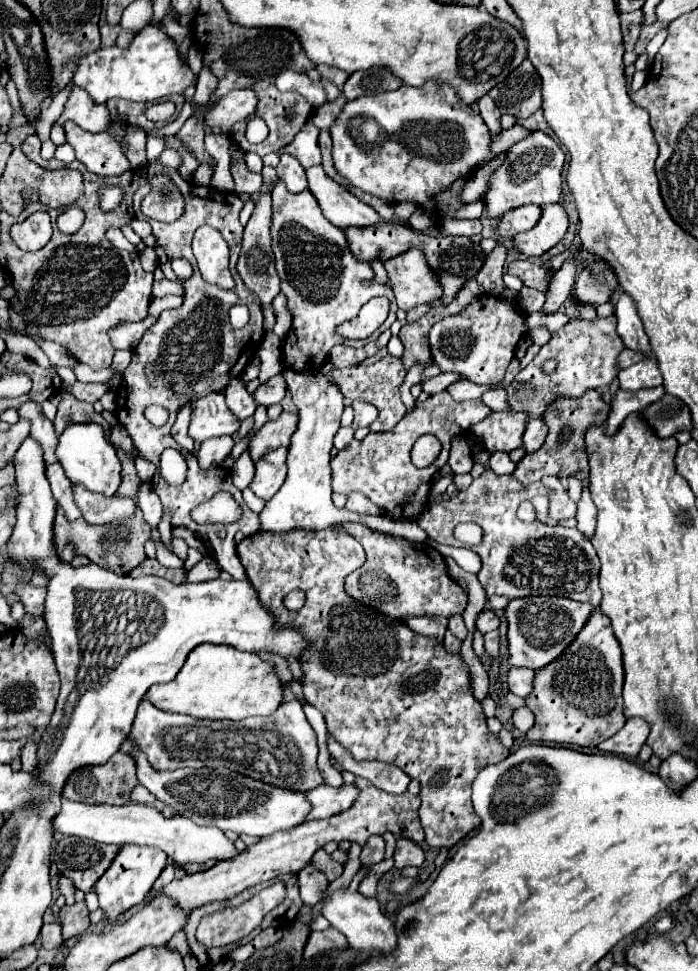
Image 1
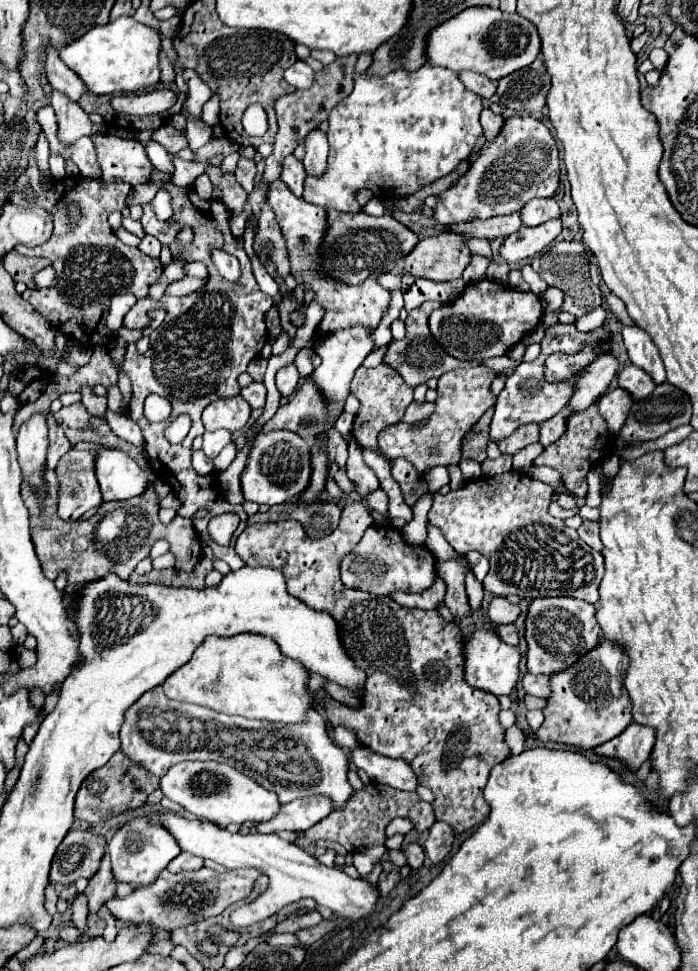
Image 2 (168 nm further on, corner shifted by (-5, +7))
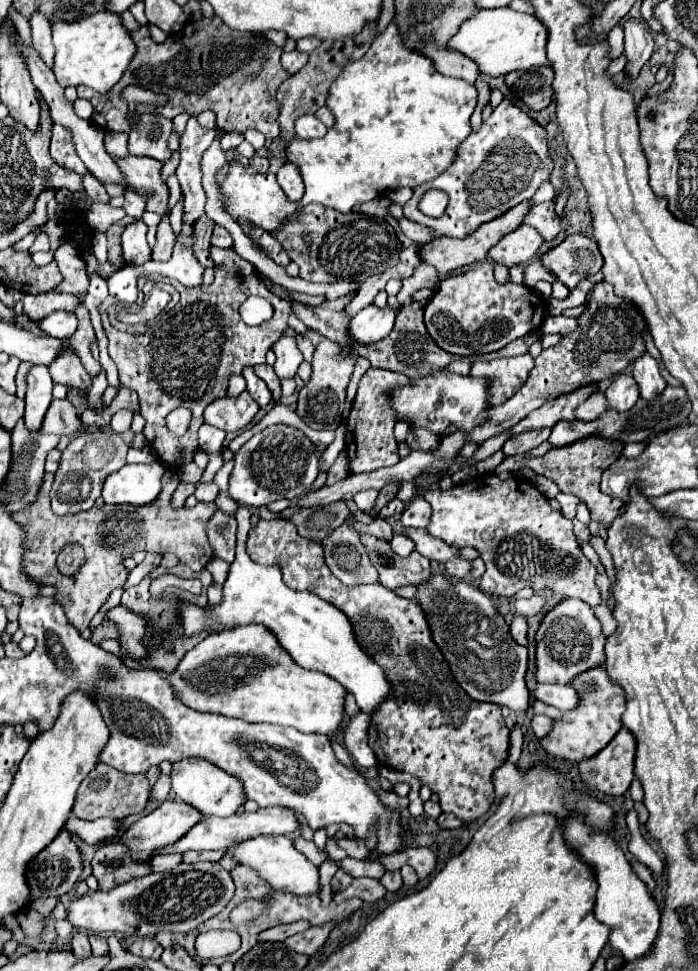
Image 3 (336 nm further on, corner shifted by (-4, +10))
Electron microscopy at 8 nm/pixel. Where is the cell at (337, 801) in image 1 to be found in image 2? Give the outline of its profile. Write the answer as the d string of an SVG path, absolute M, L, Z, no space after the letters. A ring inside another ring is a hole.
M321 794L309 798L297 798L285 804L273 820L261 822L257 830L263 834L271 834L277 830L307 830L315 822L329 816L331 808L333 802L327 802L327 798L321 798Z

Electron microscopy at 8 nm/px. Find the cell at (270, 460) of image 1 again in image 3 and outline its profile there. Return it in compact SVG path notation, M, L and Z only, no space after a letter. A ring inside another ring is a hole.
M272 425L256 433L234 453L234 469L230 473L230 497L246 507L262 507L276 499L296 499L308 493L320 473L320 463L312 441L298 429L288 425Z

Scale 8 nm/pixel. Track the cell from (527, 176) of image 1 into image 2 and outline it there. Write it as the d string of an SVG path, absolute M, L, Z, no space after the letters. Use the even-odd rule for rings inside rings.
M511 116L505 120L501 134L481 150L479 158L471 164L467 174L461 176L453 188L439 194L435 218L437 222L451 226L451 224L469 222L475 218L505 216L505 214L513 214L521 210L525 202L529 202L531 198L551 198L557 192L557 188L559 188L559 150L551 130L533 116Z

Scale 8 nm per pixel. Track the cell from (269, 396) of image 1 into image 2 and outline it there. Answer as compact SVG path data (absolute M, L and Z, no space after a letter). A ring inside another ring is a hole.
M289 364L289 366L281 368L281 370L277 372L277 390L281 392L281 396L287 396L287 398L289 398L289 396L295 392L295 388L297 388L299 378L301 378L301 376L299 376L295 364Z

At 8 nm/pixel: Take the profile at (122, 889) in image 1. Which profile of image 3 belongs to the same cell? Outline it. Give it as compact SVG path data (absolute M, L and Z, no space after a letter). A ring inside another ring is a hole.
M166 799L162 803L162 807L154 809L146 817L132 823L124 831L124 835L120 837L118 843L126 845L132 851L132 857L136 861L148 861L156 849L162 849L162 847L168 847L168 845L180 841L180 837L184 837L190 831L190 827L194 827L200 819L202 819L202 815L200 815L200 811L196 811L196 807L188 807L188 803L180 803L180 799Z

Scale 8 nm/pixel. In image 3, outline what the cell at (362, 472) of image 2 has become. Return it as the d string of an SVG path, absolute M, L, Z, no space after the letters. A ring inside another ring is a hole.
M374 489L360 491L360 493L356 493L356 497L354 497L354 503L358 505L358 509L360 509L360 511L364 511L372 521L376 521L376 519L378 519L378 511L374 511L376 497L378 497L378 491L374 491Z

